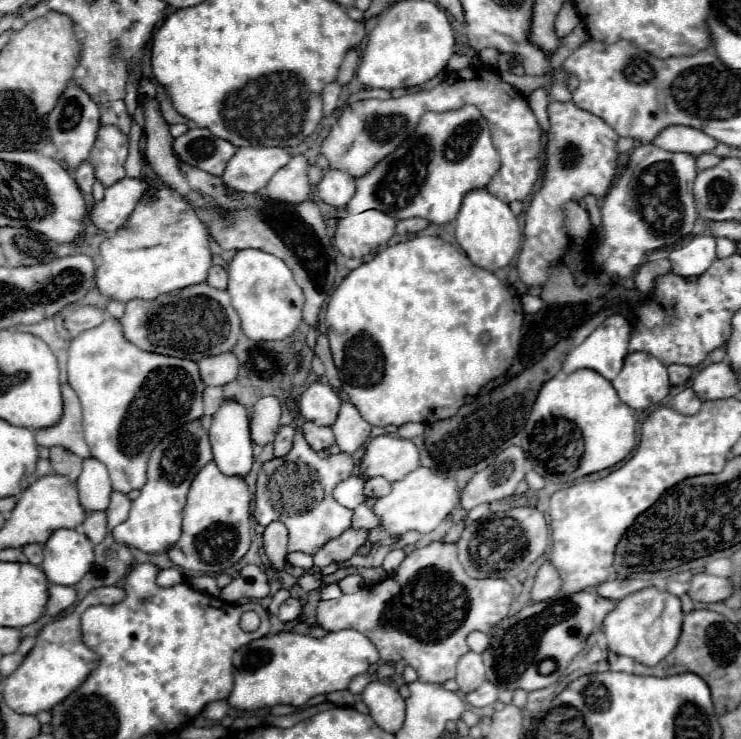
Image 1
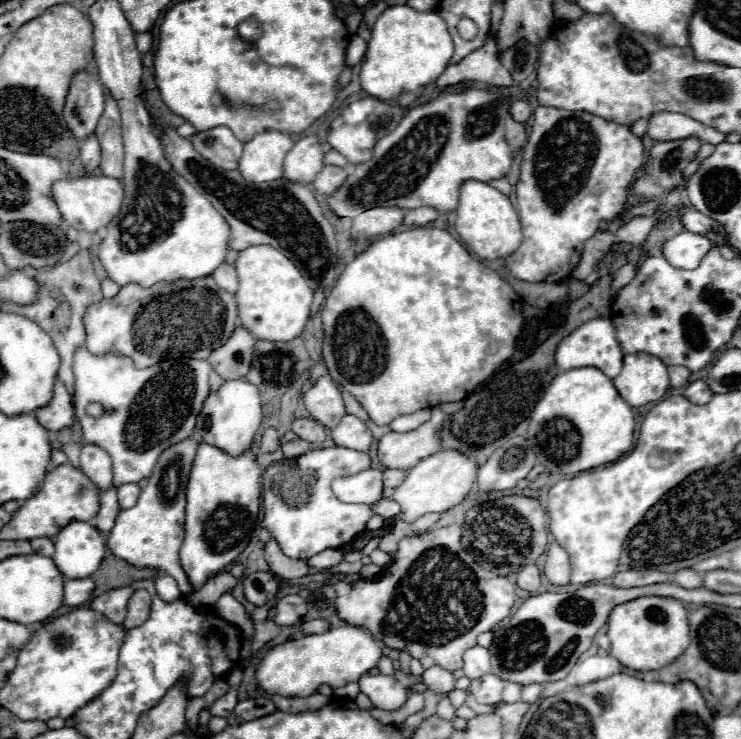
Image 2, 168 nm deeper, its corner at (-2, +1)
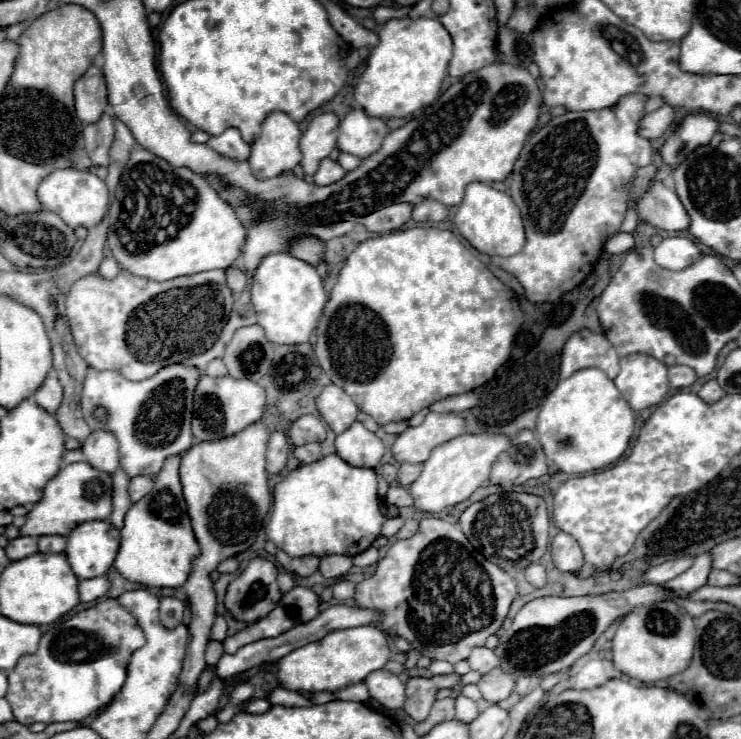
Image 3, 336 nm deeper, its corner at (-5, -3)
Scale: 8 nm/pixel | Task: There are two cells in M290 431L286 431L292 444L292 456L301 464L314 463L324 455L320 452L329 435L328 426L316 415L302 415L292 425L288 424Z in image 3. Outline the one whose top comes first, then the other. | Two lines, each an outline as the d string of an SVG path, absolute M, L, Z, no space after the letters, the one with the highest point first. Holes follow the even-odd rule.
M302 415L292 425L288 424L290 431L286 431L290 437L292 447L307 445L307 443L325 443L326 433L329 435L328 426L316 415Z
M321 442L292 447L292 456L298 459L301 464L314 463L315 461L319 461L324 455L323 451L320 452L320 447L323 447L323 443Z

